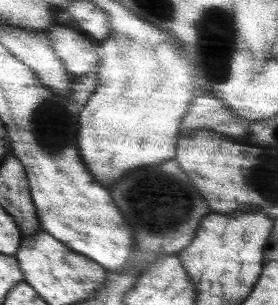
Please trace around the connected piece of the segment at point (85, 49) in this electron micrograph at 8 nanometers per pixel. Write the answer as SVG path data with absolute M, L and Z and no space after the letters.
M55 25L46 33L62 63L75 77L97 72L100 66L98 47L92 45L85 34L74 29Z

